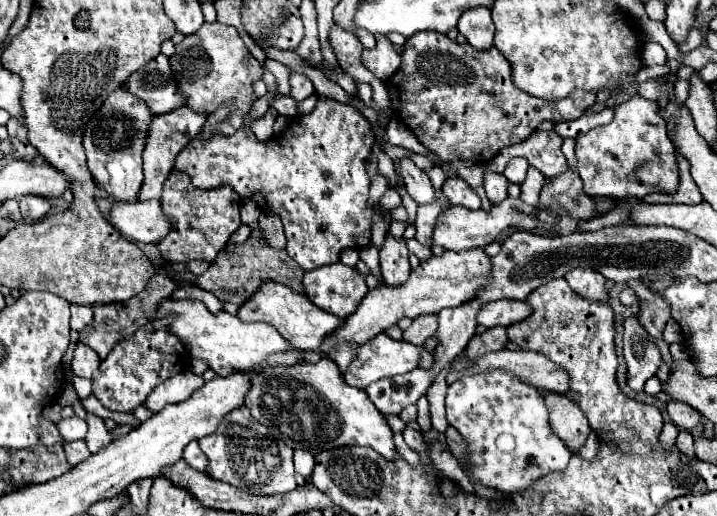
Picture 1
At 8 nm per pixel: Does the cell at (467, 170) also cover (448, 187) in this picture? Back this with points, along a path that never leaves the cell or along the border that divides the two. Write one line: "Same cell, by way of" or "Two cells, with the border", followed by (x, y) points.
Two cells, with the border (457, 177), (462, 178), (462, 180), (464, 180), (466, 184), (471, 186), (476, 191), (478, 196), (480, 196), (482, 200), (481, 209)

